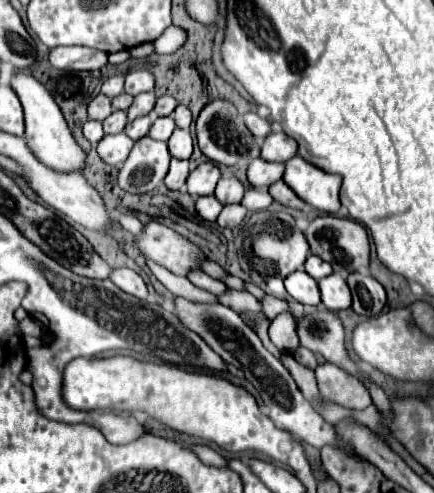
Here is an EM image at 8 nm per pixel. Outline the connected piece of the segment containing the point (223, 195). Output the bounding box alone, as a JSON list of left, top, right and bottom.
[215,178,245,204]

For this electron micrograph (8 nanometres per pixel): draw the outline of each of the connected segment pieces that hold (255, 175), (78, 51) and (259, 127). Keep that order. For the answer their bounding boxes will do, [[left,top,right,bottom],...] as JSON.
[[247,158,283,188],[49,46,107,70],[245,112,271,138]]

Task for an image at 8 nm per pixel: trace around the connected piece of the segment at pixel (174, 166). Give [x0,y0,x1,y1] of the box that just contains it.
[165,158,189,190]

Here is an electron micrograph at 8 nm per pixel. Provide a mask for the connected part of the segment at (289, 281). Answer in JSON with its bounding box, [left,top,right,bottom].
[285,270,321,306]

